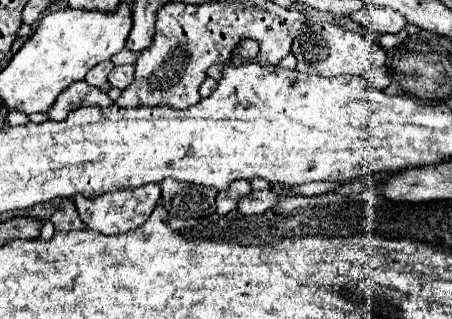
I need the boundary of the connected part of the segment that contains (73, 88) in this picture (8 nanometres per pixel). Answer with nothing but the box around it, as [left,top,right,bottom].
[49,80,113,120]

